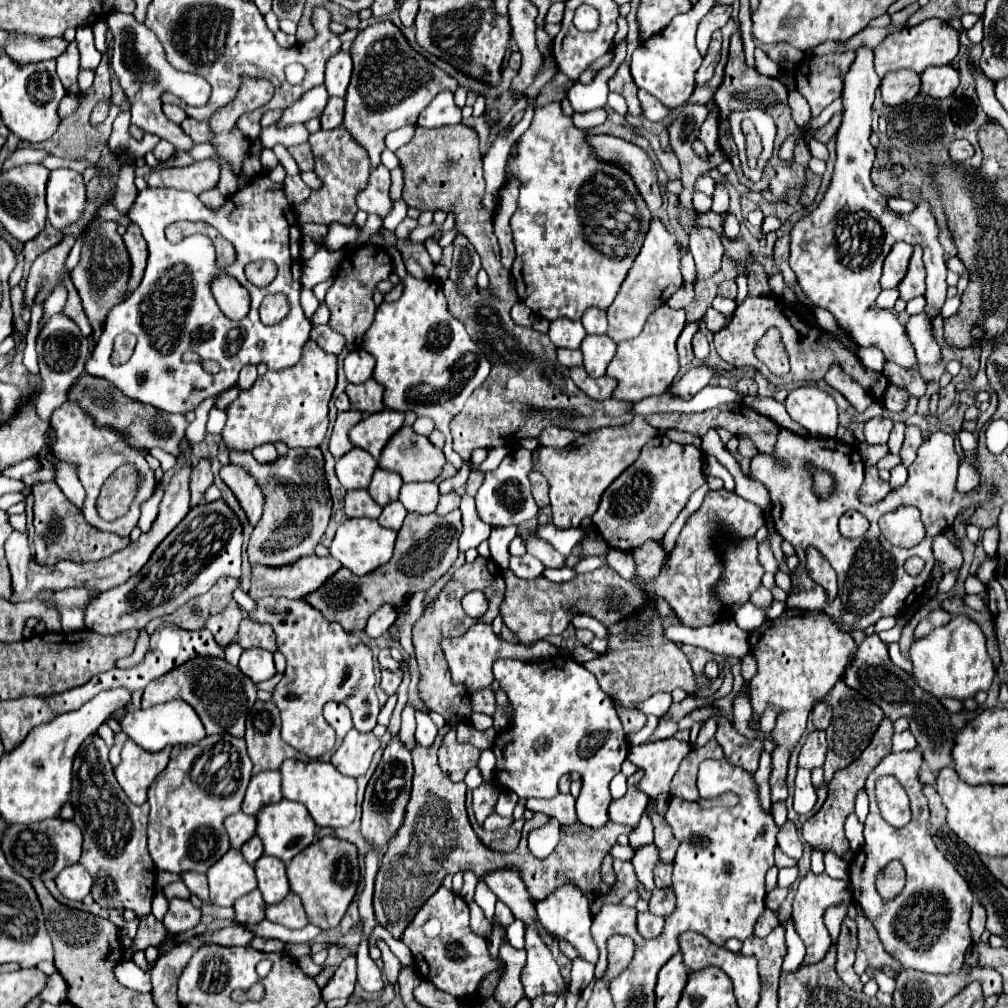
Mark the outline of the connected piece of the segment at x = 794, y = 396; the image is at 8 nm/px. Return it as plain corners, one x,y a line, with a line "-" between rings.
799,386
789,392
785,408
791,420
807,428
815,438
835,438
839,414
833,396
827,392
817,386

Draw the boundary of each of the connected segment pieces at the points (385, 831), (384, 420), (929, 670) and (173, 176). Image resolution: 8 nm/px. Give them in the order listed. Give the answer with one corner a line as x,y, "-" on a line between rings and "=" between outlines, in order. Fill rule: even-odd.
397,736
391,738
387,744
383,758
371,776
365,800
363,800
363,816
361,816
361,834
369,848
377,848
381,856
387,852
391,838
397,834
397,830
403,826
405,820
405,808
411,798
411,778
413,778
413,766
411,766
411,754
403,748
=
383,408
381,412
369,414
357,426
353,426
349,438
355,446
367,450
377,460
387,440
403,426
403,420
405,420
403,412
=
955,616
949,624
945,624
941,628
935,628
925,638
915,640
909,648
909,660
913,662
913,678
917,680
917,684
925,692
929,692
937,698
955,698
955,700
975,698
975,694
979,690
989,690
989,686
993,682
993,676
995,676
995,666
993,666
993,662
987,654
987,648
985,648
985,634
967,616
=
213,160
195,162
185,168
161,168
147,178
147,184
151,188
189,190
197,196
217,188
217,182
219,182
219,164

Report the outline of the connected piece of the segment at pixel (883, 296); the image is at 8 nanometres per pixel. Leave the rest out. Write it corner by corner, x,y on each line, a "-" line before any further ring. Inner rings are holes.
883,290
879,294
879,298
877,298
877,306
885,308
885,310
893,310
893,304
895,304
897,298
899,298
897,290

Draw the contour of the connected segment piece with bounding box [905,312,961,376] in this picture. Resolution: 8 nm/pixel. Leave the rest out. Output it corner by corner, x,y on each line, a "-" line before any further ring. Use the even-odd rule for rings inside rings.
921,312
917,316
911,316
907,326
905,326
905,330
907,330
907,336
911,338
911,344
915,346
915,354
917,354
921,364
943,366
945,372
949,372
951,376
959,374
961,364
957,360
949,360
949,362
943,360
941,346
939,346
939,342
933,336
933,326
927,320
925,312

